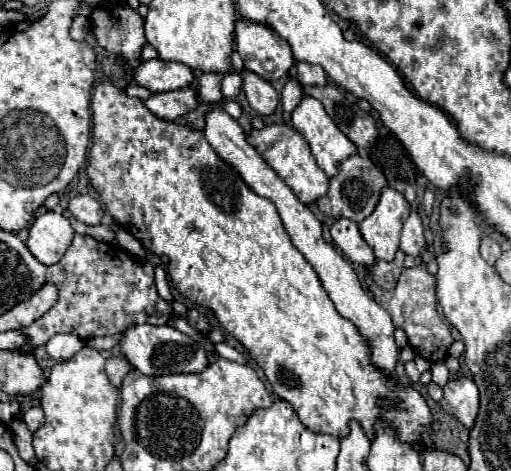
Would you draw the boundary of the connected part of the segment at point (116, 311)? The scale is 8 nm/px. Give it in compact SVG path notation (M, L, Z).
M80 234L74 236L74 240L72 240L70 248L66 250L66 254L62 256L62 260L48 266L46 282L50 282L58 288L58 294L60 294L58 302L44 316L40 316L32 326L22 328L22 332L26 332L30 336L30 344L22 346L22 350L34 350L40 344L46 344L50 336L60 334L60 332L74 332L78 338L88 340L94 336L112 336L116 332L130 328L132 324L168 324L170 314L174 314L172 306L158 296L150 262L140 264L138 260L130 258L130 254L126 250L122 250L118 244L110 246L106 242L98 242L90 236L80 236Z

